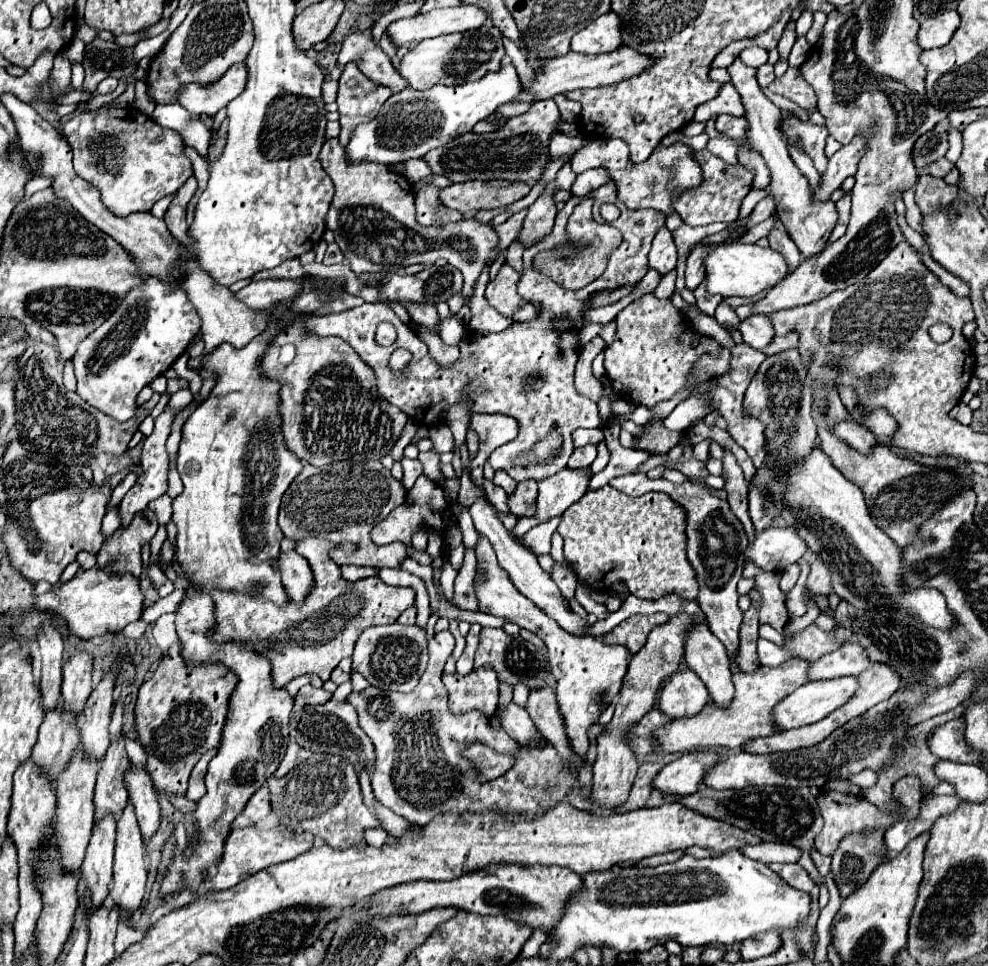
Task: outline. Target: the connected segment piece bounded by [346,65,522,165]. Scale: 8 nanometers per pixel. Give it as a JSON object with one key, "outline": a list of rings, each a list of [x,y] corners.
{"outline":[[[506,65],[496,73],[488,73],[478,81],[468,81],[456,87],[432,87],[426,91],[416,91],[406,87],[400,93],[394,93],[378,111],[372,121],[358,125],[352,131],[350,143],[346,145],[346,159],[372,161],[382,165],[402,163],[414,157],[426,155],[430,149],[450,143],[452,139],[472,131],[472,127],[494,113],[502,103],[508,103],[520,93],[522,83],[514,65]]]}

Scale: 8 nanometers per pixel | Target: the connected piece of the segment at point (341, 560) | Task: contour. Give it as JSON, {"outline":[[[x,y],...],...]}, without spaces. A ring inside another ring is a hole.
{"outline":[[[340,461],[336,465],[324,465],[324,469],[316,469],[314,465],[304,465],[300,475],[292,481],[288,491],[282,497],[280,505],[280,529],[284,537],[300,541],[304,537],[320,537],[332,543],[352,541],[358,543],[358,551],[344,553],[342,549],[334,549],[332,559],[338,565],[362,565],[362,567],[390,567],[398,569],[406,555],[406,545],[386,545],[378,547],[370,531],[380,523],[392,509],[404,501],[404,487],[386,471],[380,461],[372,465],[352,465],[348,461]]]}

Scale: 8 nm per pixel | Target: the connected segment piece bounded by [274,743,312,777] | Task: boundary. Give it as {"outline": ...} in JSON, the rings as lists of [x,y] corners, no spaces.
{"outline":[[[290,743],[288,751],[286,751],[286,755],[284,755],[284,759],[282,759],[282,763],[280,763],[280,767],[278,767],[278,771],[274,775],[276,777],[284,777],[290,769],[294,769],[298,763],[306,761],[310,755],[312,753],[308,749],[302,749],[298,743]]]}

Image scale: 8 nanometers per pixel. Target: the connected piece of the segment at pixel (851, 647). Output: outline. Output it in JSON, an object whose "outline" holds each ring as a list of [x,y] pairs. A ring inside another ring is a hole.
{"outline":[[[846,643],[834,653],[826,653],[818,661],[810,663],[808,667],[808,679],[820,681],[820,679],[836,679],[846,675],[860,675],[864,669],[870,667],[868,657],[864,657],[864,649],[856,643]]]}

